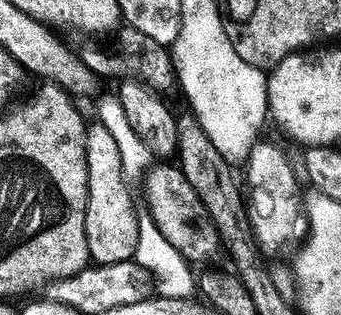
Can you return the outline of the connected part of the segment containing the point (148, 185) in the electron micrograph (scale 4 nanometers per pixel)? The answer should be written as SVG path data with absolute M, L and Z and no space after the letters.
M153 164L144 174L142 184L144 197L148 200L146 213L152 217L167 242L177 248L187 262L204 261L211 253L221 252L220 236L216 234L216 226L208 216L208 208L205 207L204 200L194 191L194 187L190 187L179 164Z

